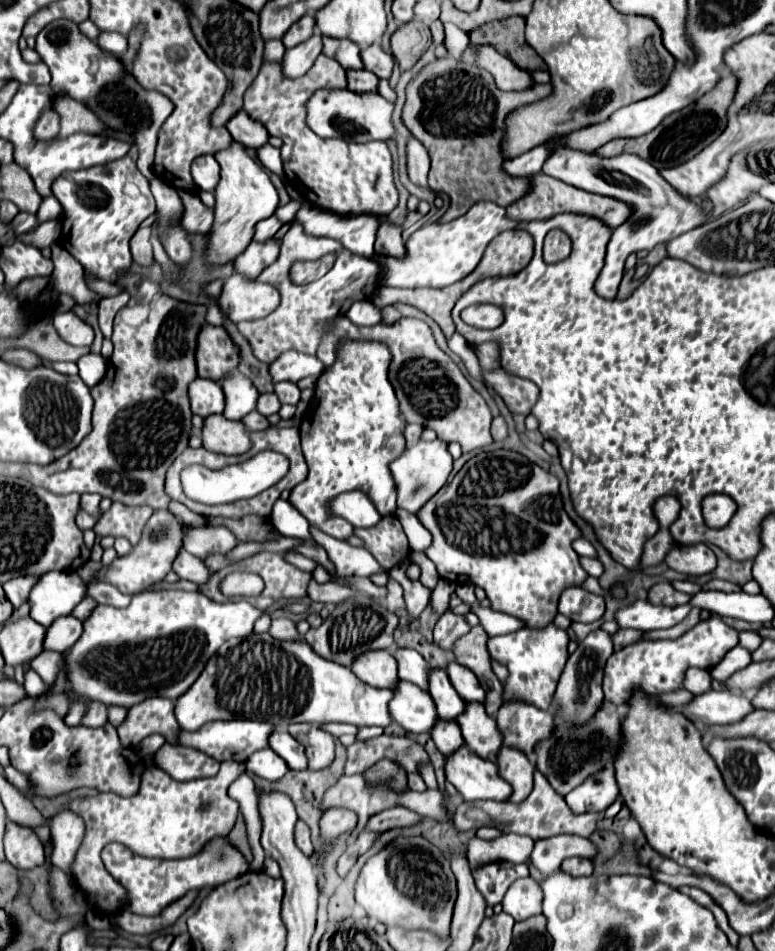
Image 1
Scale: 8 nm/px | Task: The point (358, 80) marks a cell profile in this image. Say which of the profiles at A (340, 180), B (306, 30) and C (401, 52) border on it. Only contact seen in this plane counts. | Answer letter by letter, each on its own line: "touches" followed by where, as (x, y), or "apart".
A: touches (346, 80)
B: apart
C: apart

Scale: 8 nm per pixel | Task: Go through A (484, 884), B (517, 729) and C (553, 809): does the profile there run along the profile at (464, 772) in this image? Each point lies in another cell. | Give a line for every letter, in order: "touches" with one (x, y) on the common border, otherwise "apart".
A: apart
B: apart
C: touches (484, 800)

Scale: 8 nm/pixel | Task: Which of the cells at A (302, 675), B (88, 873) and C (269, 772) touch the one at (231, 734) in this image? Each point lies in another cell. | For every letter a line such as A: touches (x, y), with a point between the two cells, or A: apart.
A: touches (229, 720)
B: touches (233, 761)
C: touches (256, 751)

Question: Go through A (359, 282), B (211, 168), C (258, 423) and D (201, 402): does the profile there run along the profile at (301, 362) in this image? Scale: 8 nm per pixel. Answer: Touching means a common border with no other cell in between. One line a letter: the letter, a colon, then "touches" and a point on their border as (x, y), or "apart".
A: touches (294, 350)
B: apart
C: apart
D: apart

